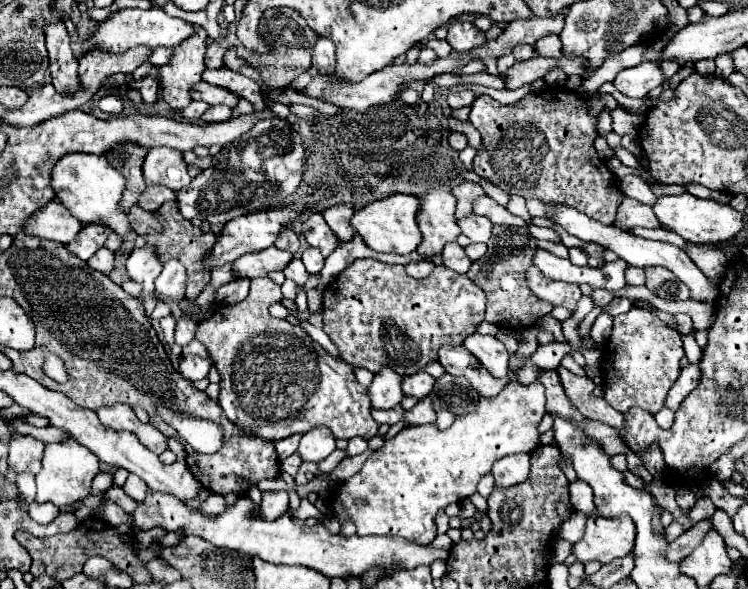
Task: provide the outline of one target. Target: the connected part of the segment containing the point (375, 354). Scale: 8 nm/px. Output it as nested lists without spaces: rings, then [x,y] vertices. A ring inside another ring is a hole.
[[[362,258],[354,260],[354,264],[350,264],[324,290],[324,332],[338,346],[342,360],[348,364],[366,368],[374,374],[378,374],[382,368],[392,368],[400,376],[412,376],[420,372],[430,360],[436,360],[440,346],[462,344],[466,336],[474,334],[476,326],[484,320],[484,304],[484,292],[478,290],[478,286],[468,280],[466,274],[436,266],[428,278],[416,280],[408,276],[400,264],[384,264],[372,258]]]

